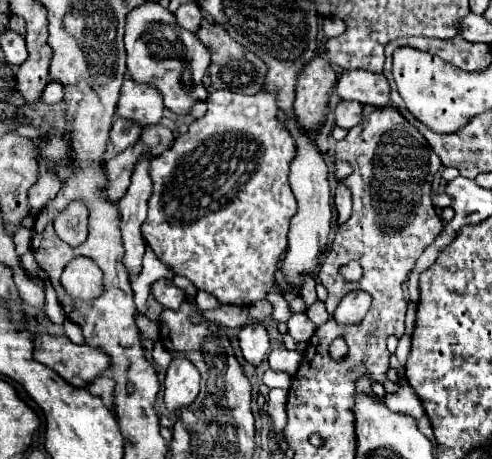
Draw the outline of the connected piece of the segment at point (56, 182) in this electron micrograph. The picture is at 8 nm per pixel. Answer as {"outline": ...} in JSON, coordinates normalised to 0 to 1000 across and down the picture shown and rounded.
{"outline":[[[85,375],[77,383],[77,397],[65,405],[65,414],[57,418],[57,444],[65,462],[81,462],[98,436],[106,436],[118,414],[122,414],[126,397],[122,388],[114,388],[114,379],[106,375]]]}

